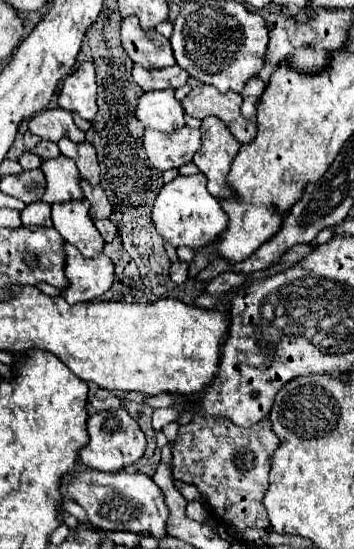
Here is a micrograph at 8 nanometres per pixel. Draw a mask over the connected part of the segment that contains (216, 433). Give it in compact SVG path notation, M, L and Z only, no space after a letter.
M192 417L188 425L182 425L178 431L176 441L172 443L172 473L178 481L184 483L194 483L198 491L206 497L208 507L212 509L212 515L224 525L228 525L234 531L244 531L248 527L256 529L268 529L270 521L264 509L264 493L268 489L268 473L270 473L270 463L272 455L278 449L280 439L272 431L272 425L268 419L262 419L260 423L242 429L230 423L224 417Z

